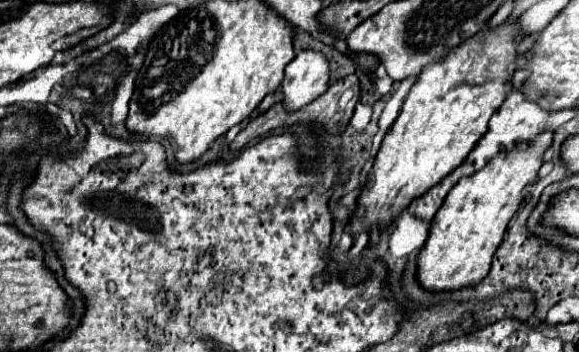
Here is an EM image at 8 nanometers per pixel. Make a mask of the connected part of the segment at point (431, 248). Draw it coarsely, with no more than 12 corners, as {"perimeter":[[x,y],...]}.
{"perimeter":[[552,130],[462,178],[430,222],[418,284],[480,284]]}

